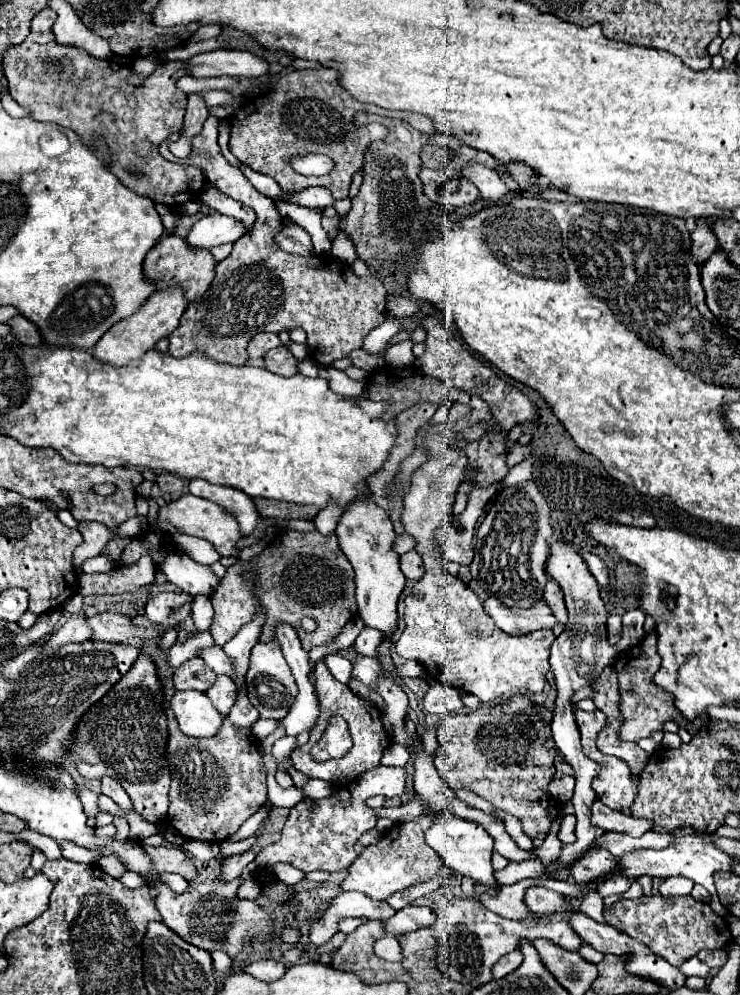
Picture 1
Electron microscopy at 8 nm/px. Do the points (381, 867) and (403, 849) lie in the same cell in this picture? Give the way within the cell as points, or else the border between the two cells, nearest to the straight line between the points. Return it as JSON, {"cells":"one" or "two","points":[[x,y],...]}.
{"cells":"one","points":[[392,856]]}

